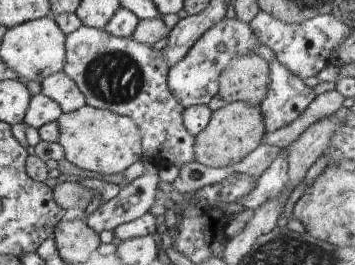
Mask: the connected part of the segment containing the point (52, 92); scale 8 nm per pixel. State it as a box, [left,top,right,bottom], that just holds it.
[41,70,87,113]

